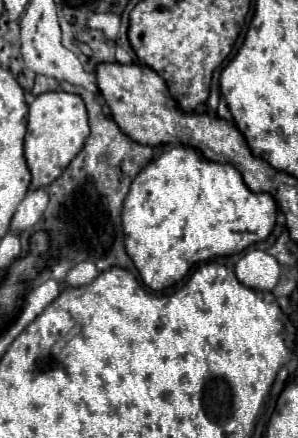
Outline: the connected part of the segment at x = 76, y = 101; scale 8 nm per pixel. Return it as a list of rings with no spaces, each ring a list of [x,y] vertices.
[[[44,92],[36,96],[36,100],[30,104],[28,132],[24,140],[24,154],[32,172],[32,188],[48,186],[50,182],[54,182],[66,170],[68,162],[72,162],[72,158],[80,154],[88,134],[88,112],[84,100],[78,94]]]

